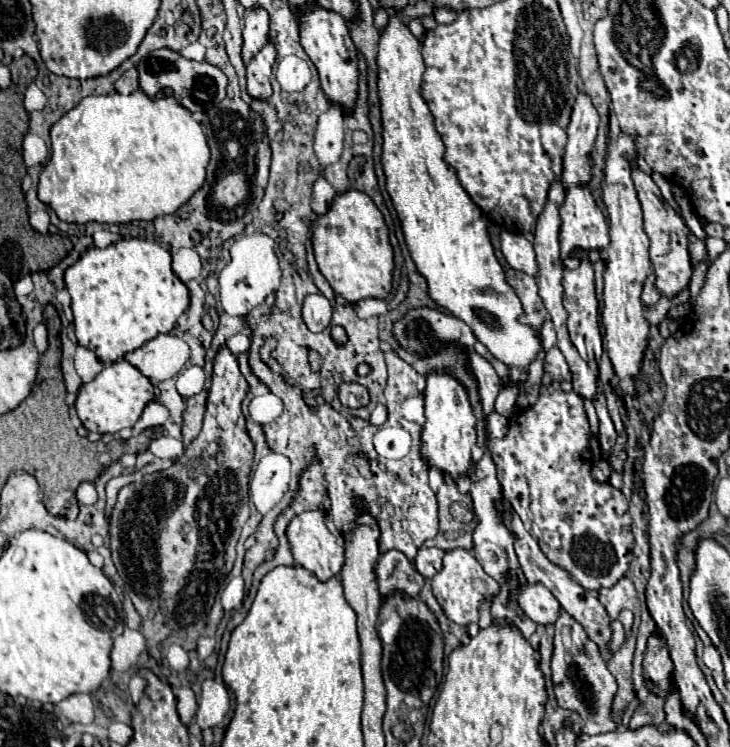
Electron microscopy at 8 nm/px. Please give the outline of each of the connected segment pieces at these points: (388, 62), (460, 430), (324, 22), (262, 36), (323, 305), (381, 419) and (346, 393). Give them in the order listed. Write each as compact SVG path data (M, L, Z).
M392 16L384 28L384 36L380 36L378 52L386 190L398 212L412 260L428 282L432 300L472 326L478 340L506 366L528 368L542 350L542 340L536 340L532 328L524 328L516 320L520 316L520 300L508 288L504 270L494 256L484 212L466 194L456 170L444 160L444 142L434 128L428 104L420 96L422 74L420 42L410 34L402 18Z
M430 372L426 378L424 402L426 424L422 428L422 454L428 464L444 468L444 472L448 472L450 478L456 480L458 476L464 476L468 472L468 464L472 460L470 450L476 444L476 418L466 388L448 374Z
M310 4L304 8L298 28L300 28L300 44L318 70L320 86L328 102L338 104L344 112L352 112L358 96L358 50L350 38L350 30L344 18L336 16L336 12L320 8L318 4Z
M246 8L242 12L242 20L244 20L242 56L244 56L244 62L248 62L264 46L264 40L268 38L270 16L264 8Z
M312 294L304 300L302 316L312 332L322 332L332 322L332 302L324 294Z
M380 400L378 404L376 404L376 408L372 410L372 414L370 414L370 422L374 424L374 426L382 426L384 422L386 422L386 404Z
M342 384L340 386L340 402L346 408L360 408L368 404L368 400L370 400L368 390L362 384Z

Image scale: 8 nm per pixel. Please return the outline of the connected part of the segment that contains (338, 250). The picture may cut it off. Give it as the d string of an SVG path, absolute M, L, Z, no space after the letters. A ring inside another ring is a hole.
M356 190L336 196L330 210L312 222L312 244L322 276L348 304L356 304L362 298L388 298L392 290L394 250L388 226L370 196Z

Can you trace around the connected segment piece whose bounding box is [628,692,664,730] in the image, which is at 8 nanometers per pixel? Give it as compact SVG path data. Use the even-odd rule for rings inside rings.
M652 694L648 696L648 700L638 706L638 710L634 712L628 728L630 730L638 730L646 724L654 724L654 726L660 726L664 722L664 700L660 700L660 696Z

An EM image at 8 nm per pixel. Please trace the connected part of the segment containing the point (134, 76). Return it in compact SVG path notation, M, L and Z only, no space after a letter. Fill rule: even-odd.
M130 68L128 72L124 72L118 80L116 80L116 90L120 94L132 94L136 90L140 90L140 82L138 82L138 70L136 68Z

